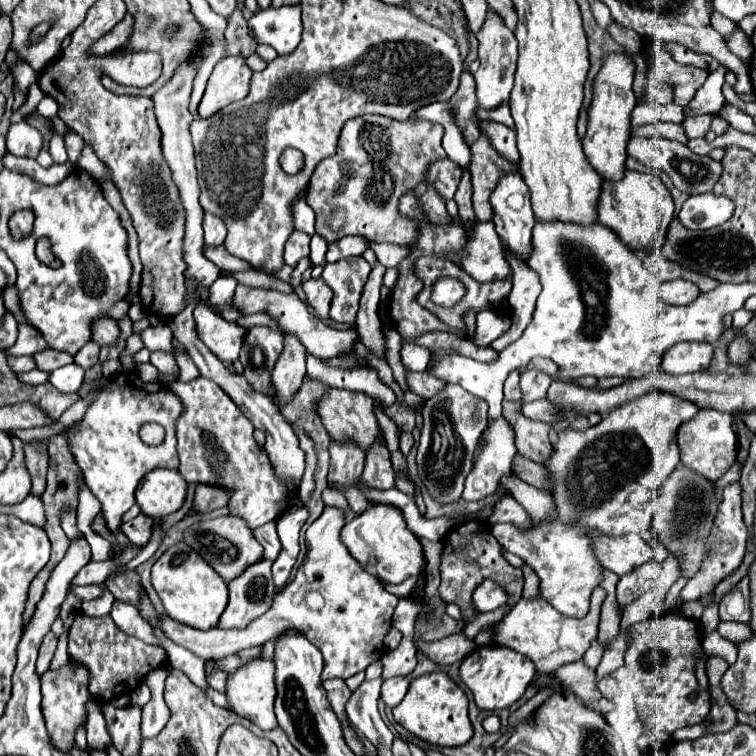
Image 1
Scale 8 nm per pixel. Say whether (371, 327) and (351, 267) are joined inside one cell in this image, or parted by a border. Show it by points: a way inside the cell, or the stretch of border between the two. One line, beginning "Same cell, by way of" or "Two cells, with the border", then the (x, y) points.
Two cells, with the border (355, 327), (357, 313), (359, 310), (359, 303), (362, 294), (364, 293), (364, 286), (368, 281), (372, 268)

